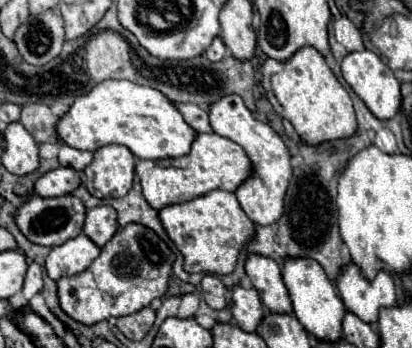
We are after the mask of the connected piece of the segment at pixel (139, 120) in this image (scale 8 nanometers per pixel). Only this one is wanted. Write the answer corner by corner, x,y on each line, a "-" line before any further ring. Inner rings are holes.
105,81
95,85
89,95
81,95
57,123
57,135
71,147
97,151
103,145
125,145
139,159
171,159
191,151
197,131
185,123
177,105
153,87
135,85
131,81

